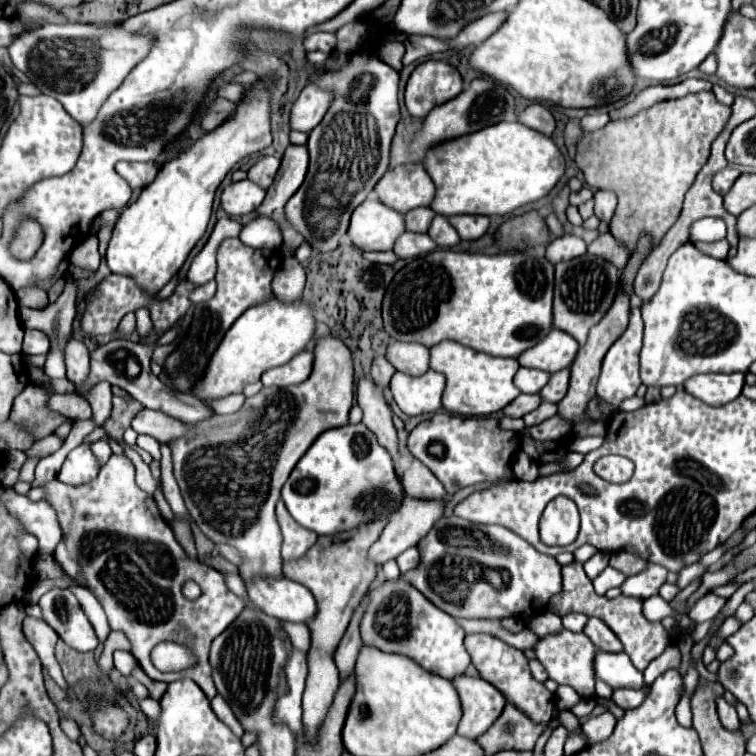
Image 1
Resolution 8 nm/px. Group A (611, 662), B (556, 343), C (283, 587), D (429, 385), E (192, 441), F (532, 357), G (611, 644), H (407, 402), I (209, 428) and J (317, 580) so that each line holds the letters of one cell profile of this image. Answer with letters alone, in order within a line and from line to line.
A
B F
C
D H
E I
G
J

